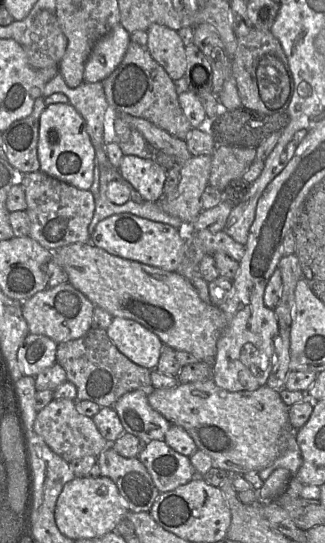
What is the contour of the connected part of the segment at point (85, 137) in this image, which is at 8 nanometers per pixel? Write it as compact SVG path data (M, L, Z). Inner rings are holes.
M69 102L48 105L42 112L37 154L40 171L77 188L91 188L94 182L96 151L83 117Z

